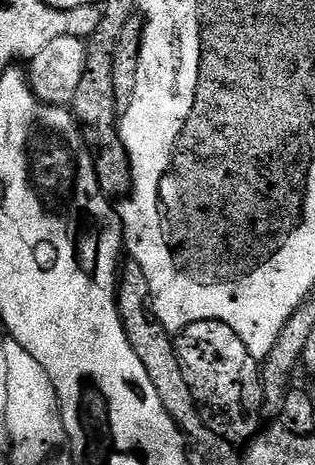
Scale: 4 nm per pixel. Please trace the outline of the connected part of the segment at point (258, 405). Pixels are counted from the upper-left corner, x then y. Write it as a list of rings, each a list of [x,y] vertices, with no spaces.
[[[192,321],[182,333],[178,334],[177,348],[179,362],[185,371],[185,383],[189,383],[196,401],[213,422],[214,428],[232,443],[250,442],[260,428],[259,412],[264,412],[265,409],[263,378],[260,362],[255,361],[253,355],[249,355],[249,347],[241,343],[237,331],[233,331],[233,327],[220,321]]]

